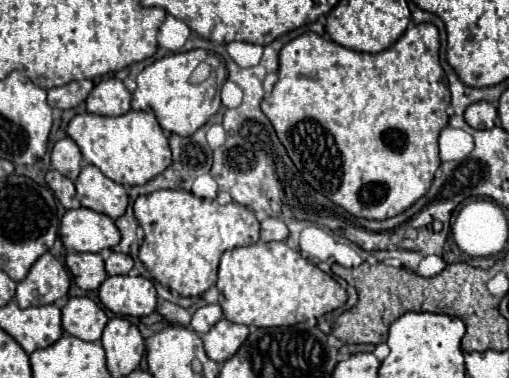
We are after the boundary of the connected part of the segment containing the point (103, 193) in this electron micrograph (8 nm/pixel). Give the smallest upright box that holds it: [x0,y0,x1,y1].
[76,166,128,220]

